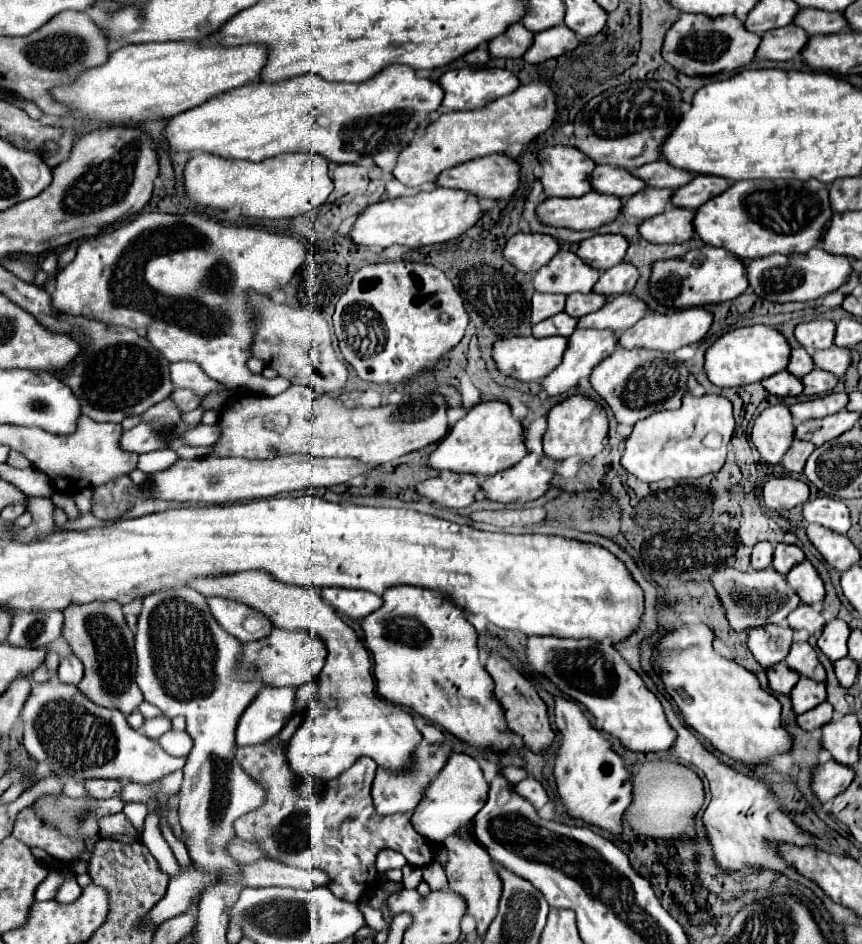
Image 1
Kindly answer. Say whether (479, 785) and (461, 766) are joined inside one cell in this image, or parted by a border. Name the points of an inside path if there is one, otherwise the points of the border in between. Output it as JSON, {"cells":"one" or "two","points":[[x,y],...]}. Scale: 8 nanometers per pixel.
{"cells":"one","points":[[473,774]]}

